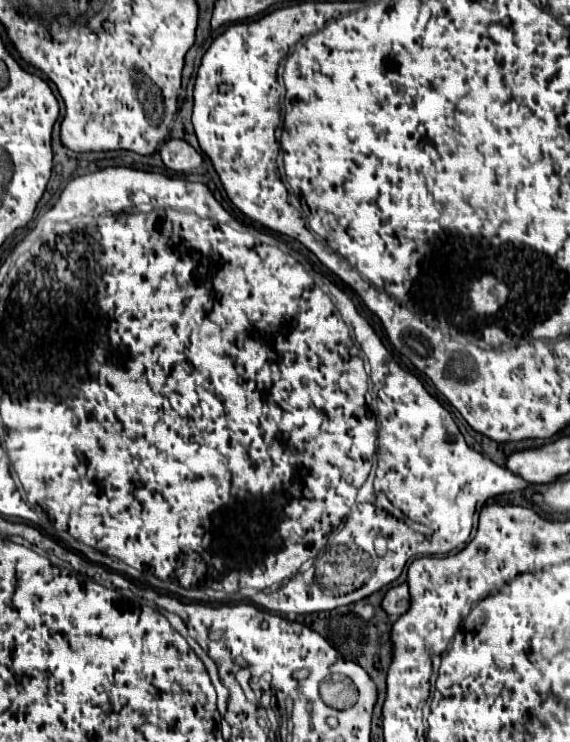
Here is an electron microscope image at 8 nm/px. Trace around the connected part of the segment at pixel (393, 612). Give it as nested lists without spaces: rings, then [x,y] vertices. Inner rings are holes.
[[[407,584],[389,588],[383,602],[381,602],[381,608],[387,612],[387,616],[391,620],[395,620],[403,612],[407,612],[409,610],[409,588],[407,588]]]

